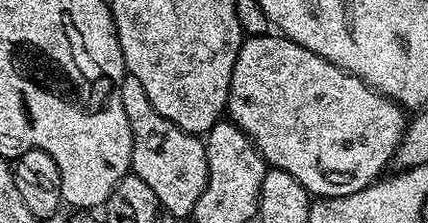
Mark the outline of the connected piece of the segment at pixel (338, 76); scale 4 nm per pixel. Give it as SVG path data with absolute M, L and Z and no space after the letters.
M275 32L244 37L241 48L237 52L237 64L233 64L233 76L229 84L226 113L229 115L230 121L240 126L247 133L247 137L250 138L256 150L263 155L263 160L268 167L289 172L289 176L293 176L293 180L297 180L302 184L307 189L308 194L316 199L344 198L367 189L384 173L382 170L386 168L387 162L389 166L389 163L394 159L395 150L403 139L405 129L404 111L396 103L392 102L390 98L384 98L382 94L366 86L356 74L347 73L340 66L335 66L329 60L309 52L309 48L298 46L293 39L284 38Z

